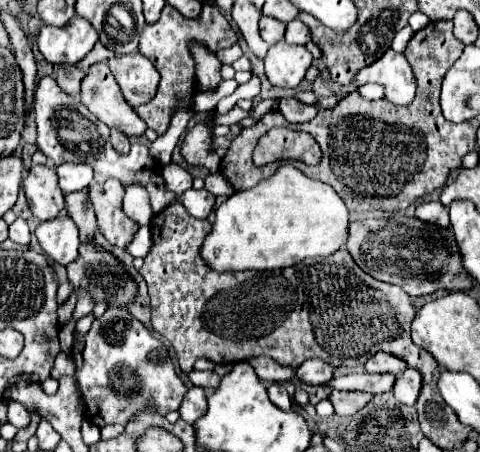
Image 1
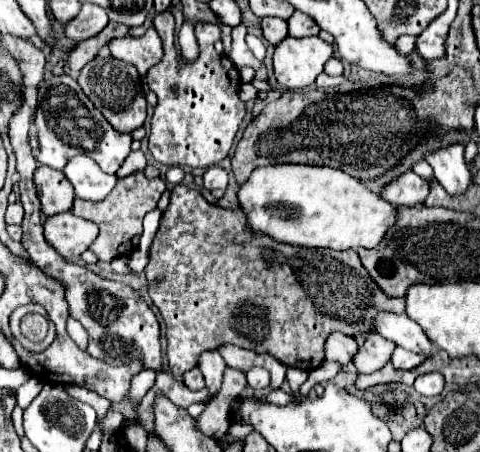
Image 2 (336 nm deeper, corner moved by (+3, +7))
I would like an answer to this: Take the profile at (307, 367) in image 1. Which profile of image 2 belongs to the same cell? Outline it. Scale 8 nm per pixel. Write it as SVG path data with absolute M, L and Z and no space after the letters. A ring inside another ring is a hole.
M333 332L325 344L325 360L337 360L343 366L349 364L355 352L357 352L357 340L343 332Z

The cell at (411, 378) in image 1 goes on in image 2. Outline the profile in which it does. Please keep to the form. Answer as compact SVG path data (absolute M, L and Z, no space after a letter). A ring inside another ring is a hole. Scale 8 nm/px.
M431 372L431 374L421 374L415 380L415 390L423 396L437 396L441 394L445 386L445 378L439 372Z

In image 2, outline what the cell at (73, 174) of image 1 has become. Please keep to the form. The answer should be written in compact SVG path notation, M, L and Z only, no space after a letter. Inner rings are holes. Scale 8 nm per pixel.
M75 156L65 166L65 176L75 188L75 196L91 202L103 200L117 182L115 174L105 174L91 156Z

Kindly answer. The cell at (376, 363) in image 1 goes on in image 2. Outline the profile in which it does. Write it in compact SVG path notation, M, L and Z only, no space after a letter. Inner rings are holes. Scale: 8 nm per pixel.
M371 332L367 336L367 340L363 342L363 346L359 348L359 352L353 356L353 364L355 364L359 374L377 372L383 368L385 362L389 362L393 350L395 350L393 342Z

